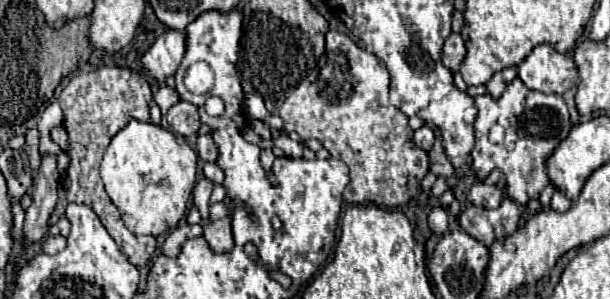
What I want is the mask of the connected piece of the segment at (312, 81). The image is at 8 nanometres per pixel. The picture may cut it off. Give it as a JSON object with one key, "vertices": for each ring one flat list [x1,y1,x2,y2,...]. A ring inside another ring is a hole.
{"vertices":[[327,32,327,52,317,60,315,70,281,104,279,116,285,132,297,132,303,140,317,138,333,158,339,158,349,166,351,182,343,192,343,198,349,204,375,204,379,208,407,204,429,172,429,156,415,146,409,118,389,102,389,70,385,68,385,62,359,48,345,34]]}

